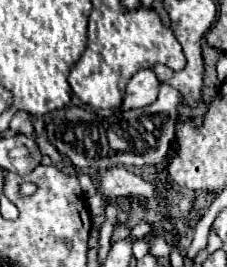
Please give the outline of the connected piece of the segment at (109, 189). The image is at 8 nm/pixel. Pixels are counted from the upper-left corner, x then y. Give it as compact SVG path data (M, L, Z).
M122 165L110 167L100 177L100 189L110 199L126 197L126 195L141 195L146 197L146 199L152 199L160 194L160 189L154 183L150 183L150 181L130 173L130 171L126 171Z

